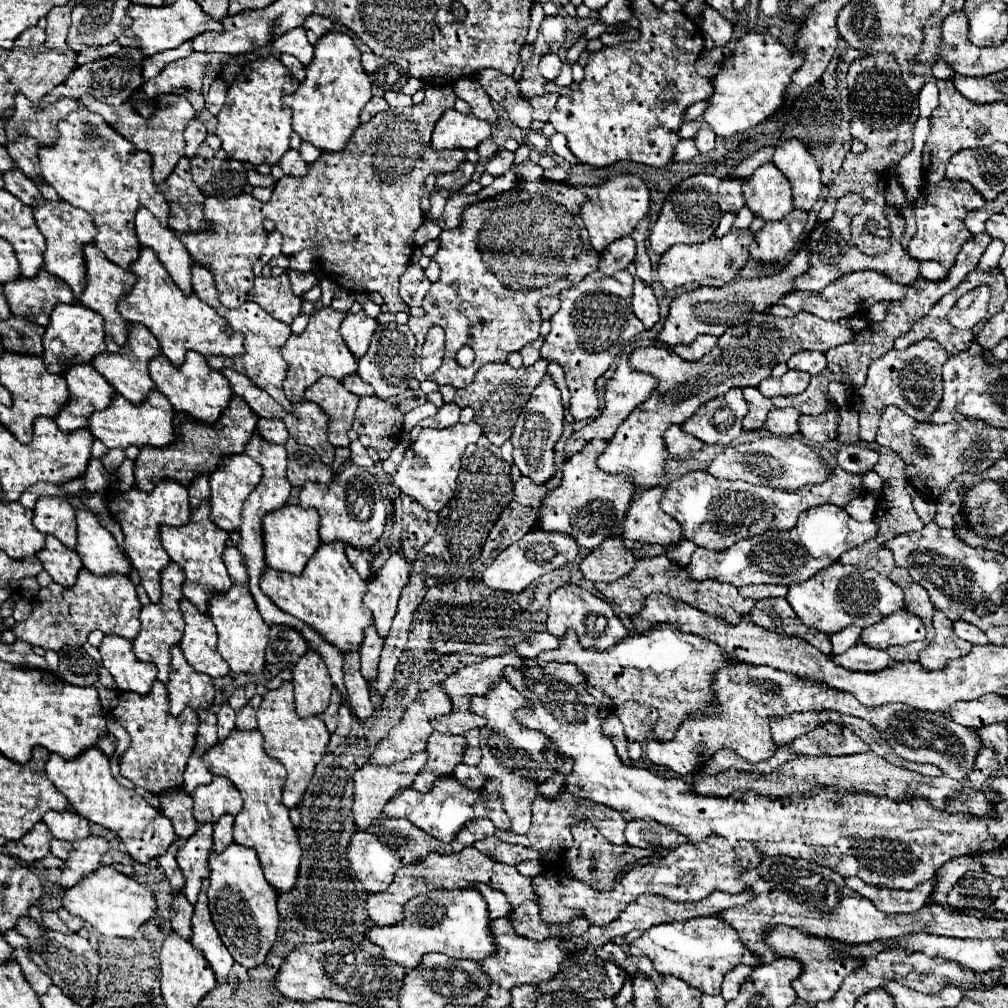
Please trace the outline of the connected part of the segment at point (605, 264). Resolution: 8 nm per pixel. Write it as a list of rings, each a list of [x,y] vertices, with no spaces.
[[[622,237],[614,241],[610,247],[606,247],[600,253],[600,263],[598,269],[606,275],[614,275],[620,269],[626,269],[628,263],[634,261],[636,255],[636,243],[632,237]]]

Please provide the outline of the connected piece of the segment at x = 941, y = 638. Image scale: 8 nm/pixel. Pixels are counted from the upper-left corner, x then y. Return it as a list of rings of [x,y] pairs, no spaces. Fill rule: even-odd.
[[[940,611],[934,613],[934,629],[936,629],[934,641],[920,653],[918,659],[924,669],[942,669],[946,661],[970,653],[972,645],[968,641],[962,641],[954,633],[952,621]]]

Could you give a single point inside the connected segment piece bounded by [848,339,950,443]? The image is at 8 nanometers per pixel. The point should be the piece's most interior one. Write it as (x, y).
(911, 379)

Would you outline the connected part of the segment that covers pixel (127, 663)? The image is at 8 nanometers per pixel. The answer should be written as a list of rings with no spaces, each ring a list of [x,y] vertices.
[[[106,635],[98,649],[102,655],[102,665],[110,671],[118,689],[140,695],[150,691],[150,685],[156,681],[156,665],[140,661],[132,651],[130,639]]]

